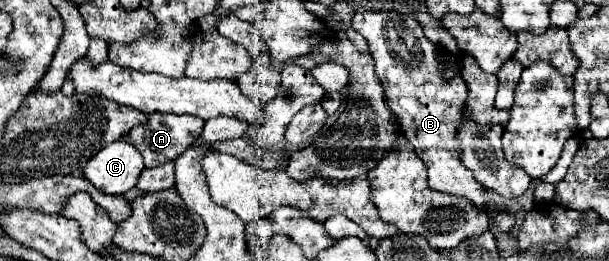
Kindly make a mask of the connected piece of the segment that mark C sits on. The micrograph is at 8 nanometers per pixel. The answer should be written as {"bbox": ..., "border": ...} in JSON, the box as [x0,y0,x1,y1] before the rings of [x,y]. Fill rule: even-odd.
{"bbox":[85,140,145,194],"border":[[[125,140],[111,142],[109,146],[101,148],[85,166],[85,178],[101,192],[105,194],[125,194],[137,186],[137,178],[141,176],[141,170],[145,170],[143,158],[139,150]]]}

